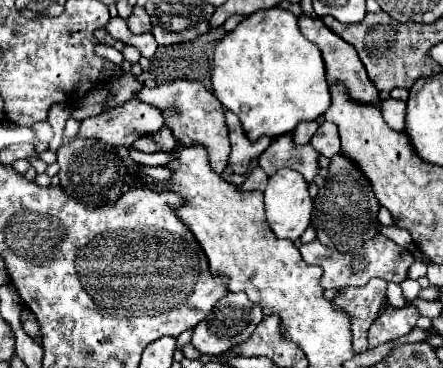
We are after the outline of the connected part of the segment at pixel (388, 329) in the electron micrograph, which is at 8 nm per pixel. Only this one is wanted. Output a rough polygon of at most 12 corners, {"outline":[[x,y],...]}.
{"outline":[[388,307],[370,327],[370,349],[410,333],[416,307]]}

